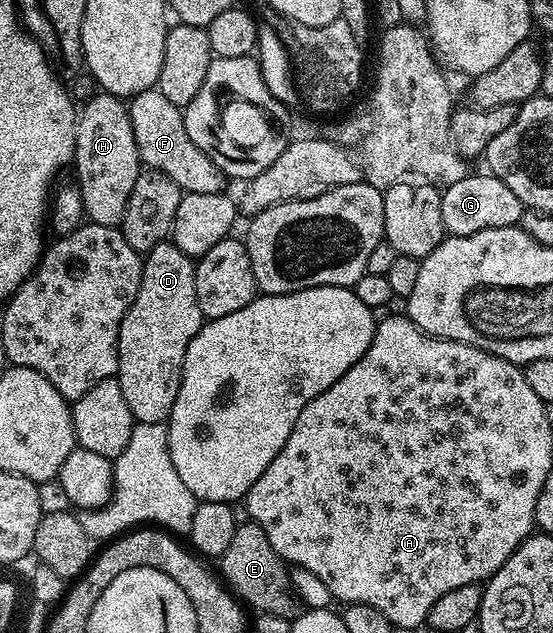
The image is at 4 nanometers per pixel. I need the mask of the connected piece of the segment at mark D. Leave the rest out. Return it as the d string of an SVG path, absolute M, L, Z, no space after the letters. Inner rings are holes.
M170 240L154 245L143 263L143 282L137 291L137 299L129 307L125 319L121 319L117 380L125 395L125 403L129 403L129 411L138 423L161 425L173 414L173 403L181 387L185 351L193 335L197 335L197 331L205 323L203 312L197 303L195 267L196 262Z

